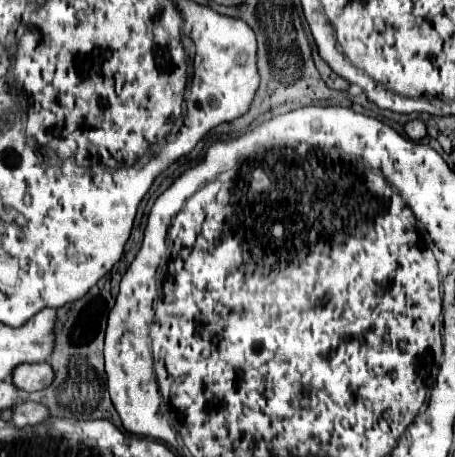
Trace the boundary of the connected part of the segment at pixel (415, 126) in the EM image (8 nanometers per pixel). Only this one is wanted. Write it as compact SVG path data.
M419 119L409 121L409 123L405 123L405 133L407 133L409 139L419 141L419 139L423 139L423 137L427 135L427 131L425 131L425 123L419 121Z

